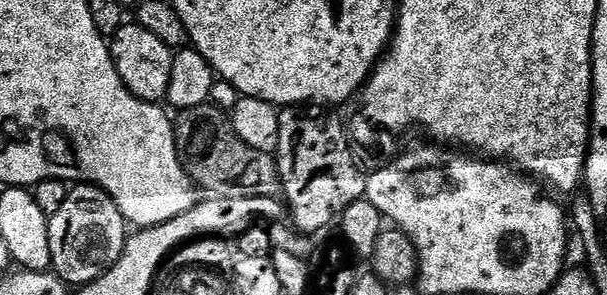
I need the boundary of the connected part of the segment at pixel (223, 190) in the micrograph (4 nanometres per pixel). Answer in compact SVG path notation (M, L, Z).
M206 104L180 111L173 123L173 131L181 166L202 191L230 198L275 198L282 193L276 157L243 144L235 132L232 117L217 105Z

